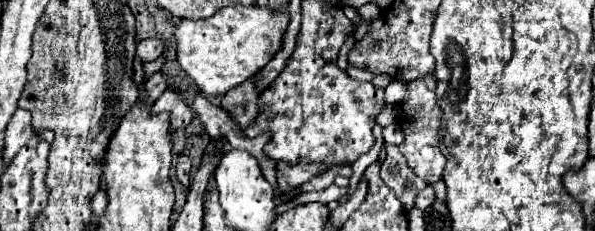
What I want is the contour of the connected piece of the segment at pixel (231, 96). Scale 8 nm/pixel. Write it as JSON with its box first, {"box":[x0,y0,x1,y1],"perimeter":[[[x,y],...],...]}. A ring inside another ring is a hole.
{"box":[221,78,259,130],"perimeter":[[[249,78],[247,82],[243,82],[243,86],[235,86],[235,90],[229,90],[223,96],[221,108],[227,110],[231,118],[239,122],[239,126],[245,130],[257,118],[257,112],[259,112],[257,100],[259,100],[259,92],[255,90],[253,78]]]}

